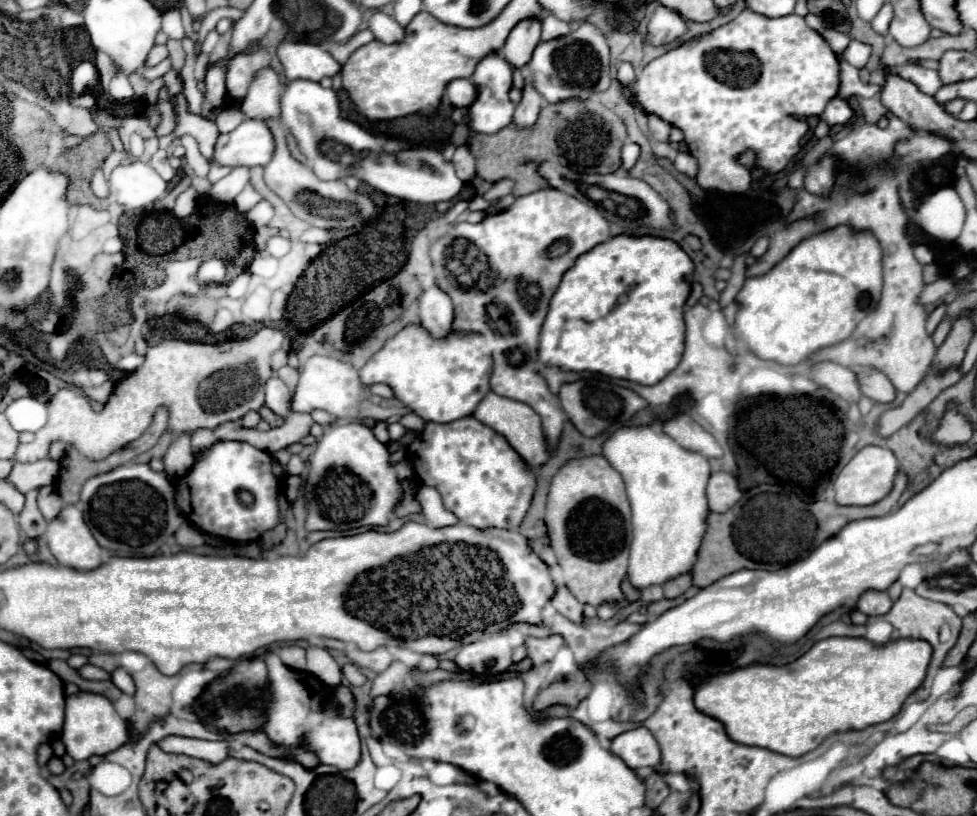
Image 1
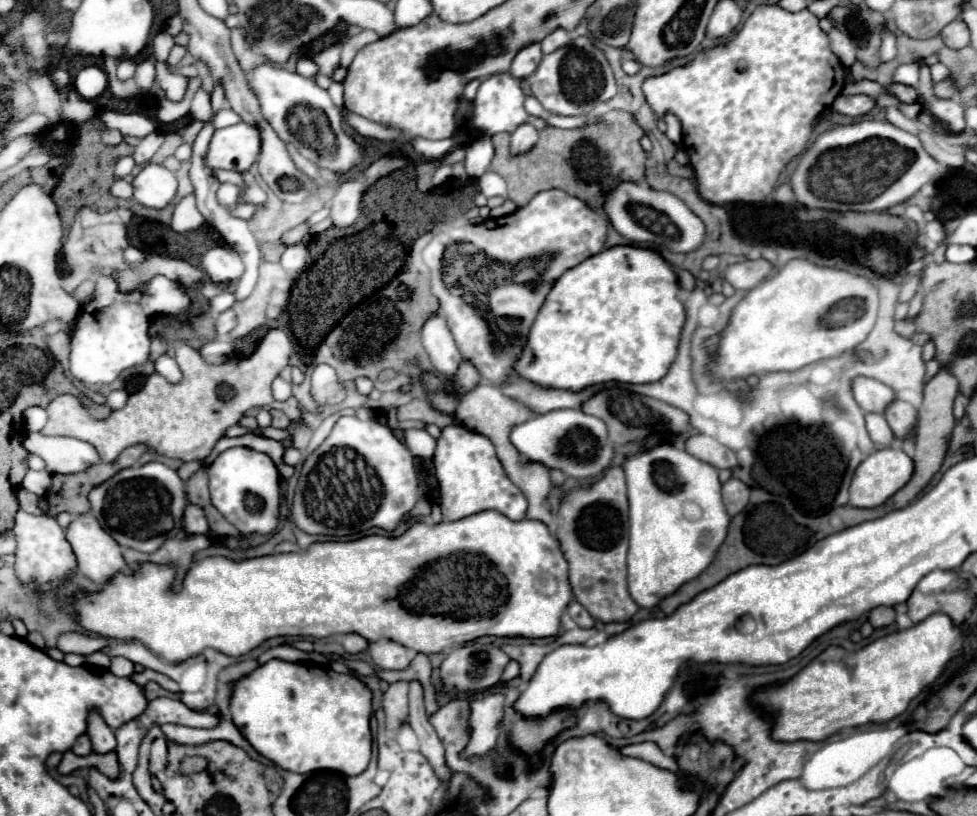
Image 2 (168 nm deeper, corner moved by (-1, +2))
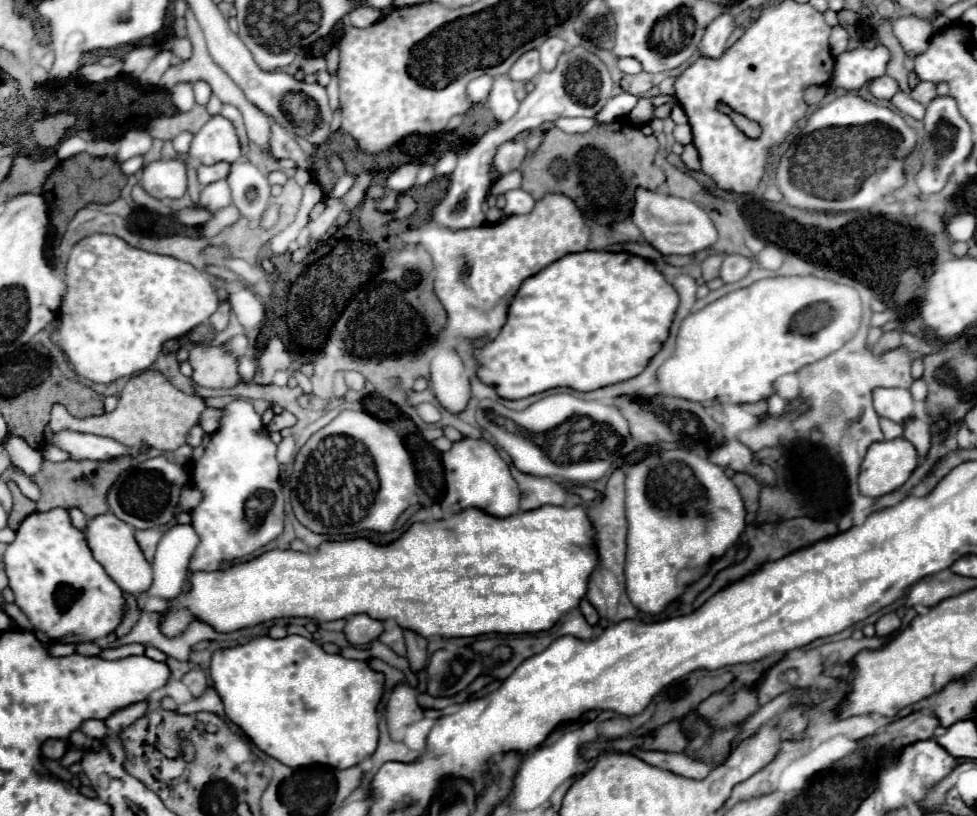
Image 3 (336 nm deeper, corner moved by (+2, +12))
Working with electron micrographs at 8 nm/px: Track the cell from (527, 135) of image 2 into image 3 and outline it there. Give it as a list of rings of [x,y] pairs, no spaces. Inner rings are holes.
[[[526,132],[518,134],[516,138],[504,142],[496,156],[494,156],[494,168],[500,172],[500,174],[506,174],[506,172],[512,172],[520,166],[520,162],[524,160],[526,156]]]

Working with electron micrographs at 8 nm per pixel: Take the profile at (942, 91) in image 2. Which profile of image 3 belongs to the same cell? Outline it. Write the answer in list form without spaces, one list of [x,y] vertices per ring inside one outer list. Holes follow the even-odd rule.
[[[920,82],[918,88],[914,88],[914,90],[910,92],[910,96],[912,96],[914,100],[918,100],[920,104],[926,106],[932,98],[938,96],[938,92],[936,92],[936,84],[932,84],[932,82]]]

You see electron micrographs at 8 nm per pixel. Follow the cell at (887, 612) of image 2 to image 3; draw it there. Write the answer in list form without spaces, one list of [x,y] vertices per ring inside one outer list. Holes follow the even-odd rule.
[[[888,612],[882,618],[878,618],[878,622],[876,622],[876,634],[878,636],[888,636],[890,632],[898,630],[898,626],[900,626],[898,614],[896,612]]]

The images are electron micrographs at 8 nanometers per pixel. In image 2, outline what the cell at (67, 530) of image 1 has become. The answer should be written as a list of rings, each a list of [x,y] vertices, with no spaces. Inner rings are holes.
[[[81,514],[71,522],[67,528],[67,540],[71,542],[71,546],[77,554],[79,572],[85,574],[87,578],[91,578],[93,582],[101,584],[101,586],[105,586],[117,572],[125,572],[125,574],[133,572],[123,558],[123,548],[115,542],[115,538],[111,538],[111,534],[107,534],[99,526],[99,522],[93,514]]]

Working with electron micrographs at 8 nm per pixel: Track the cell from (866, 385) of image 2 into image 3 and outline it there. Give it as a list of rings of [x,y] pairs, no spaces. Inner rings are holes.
[[[876,388],[872,392],[872,402],[878,416],[890,418],[898,424],[916,416],[912,396],[906,388]]]

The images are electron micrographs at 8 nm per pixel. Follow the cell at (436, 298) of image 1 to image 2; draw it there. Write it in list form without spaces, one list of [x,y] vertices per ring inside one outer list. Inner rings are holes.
[[[437,314],[429,318],[427,324],[423,326],[421,336],[423,336],[423,346],[437,374],[445,378],[453,378],[463,358],[455,346],[455,340],[451,338],[451,332],[447,330],[447,322],[443,322],[443,316]]]

